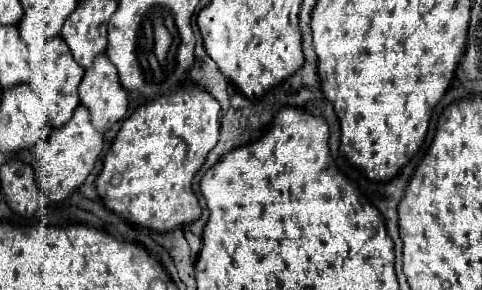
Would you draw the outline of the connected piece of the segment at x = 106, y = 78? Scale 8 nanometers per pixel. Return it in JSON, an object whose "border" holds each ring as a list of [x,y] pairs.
{"border":[[[99,55],[79,85],[81,103],[89,109],[91,123],[101,131],[109,131],[127,113],[127,91],[119,85],[117,69],[107,55]]]}

